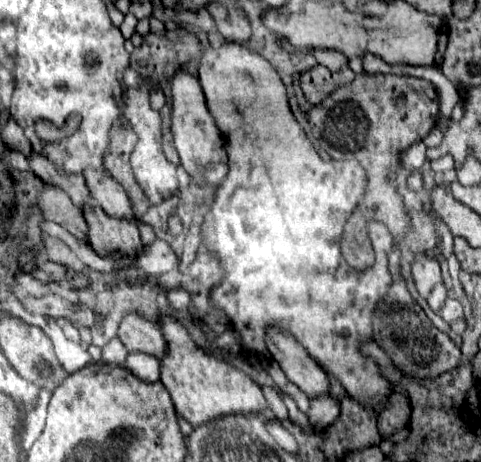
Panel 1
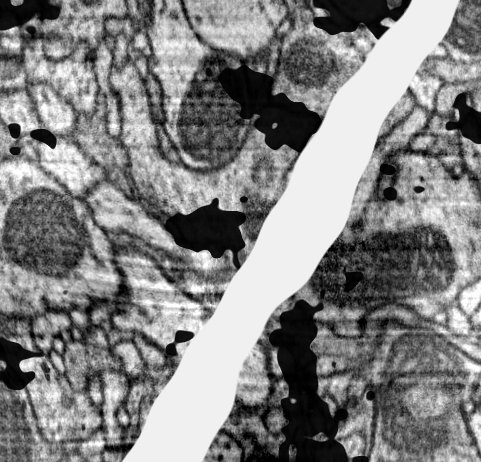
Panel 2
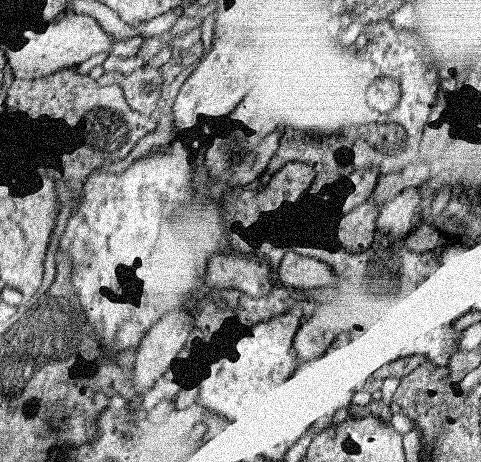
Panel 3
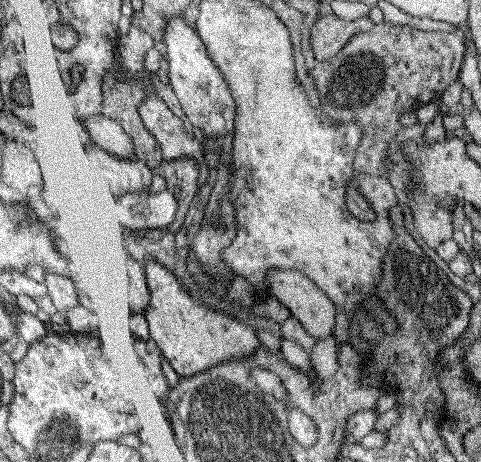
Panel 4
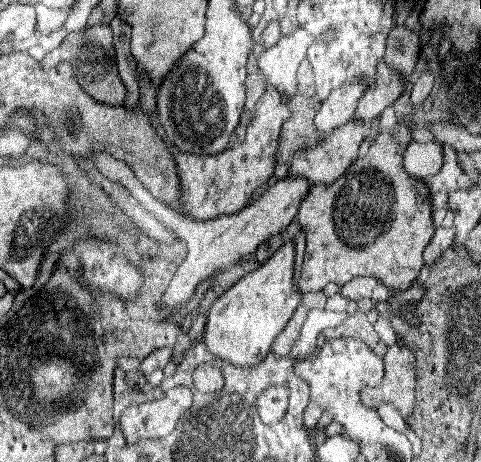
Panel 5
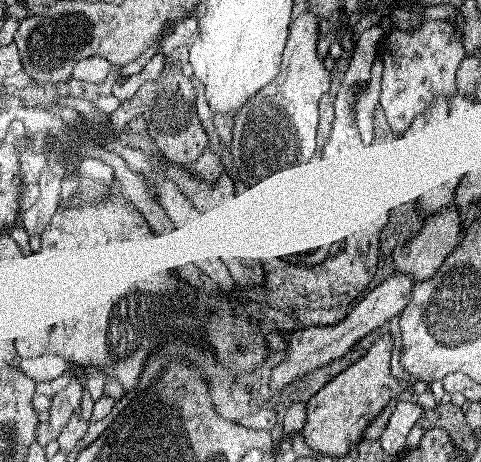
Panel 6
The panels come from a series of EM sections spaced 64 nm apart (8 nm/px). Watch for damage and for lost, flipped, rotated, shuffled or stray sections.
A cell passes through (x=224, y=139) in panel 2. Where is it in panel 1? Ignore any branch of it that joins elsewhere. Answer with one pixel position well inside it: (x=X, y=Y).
(x=196, y=139)

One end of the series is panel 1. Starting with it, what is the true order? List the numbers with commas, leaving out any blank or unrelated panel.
1, 4, 3, 5, 6, 2

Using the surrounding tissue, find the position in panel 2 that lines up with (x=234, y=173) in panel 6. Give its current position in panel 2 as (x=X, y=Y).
(x=248, y=136)

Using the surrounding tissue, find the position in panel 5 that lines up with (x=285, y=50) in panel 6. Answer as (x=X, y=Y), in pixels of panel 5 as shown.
(x=211, y=6)

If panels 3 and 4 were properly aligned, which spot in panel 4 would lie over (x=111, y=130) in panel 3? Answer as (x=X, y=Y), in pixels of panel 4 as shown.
(x=345, y=83)

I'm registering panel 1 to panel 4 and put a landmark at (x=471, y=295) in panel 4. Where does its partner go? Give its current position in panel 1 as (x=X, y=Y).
(x=456, y=340)

